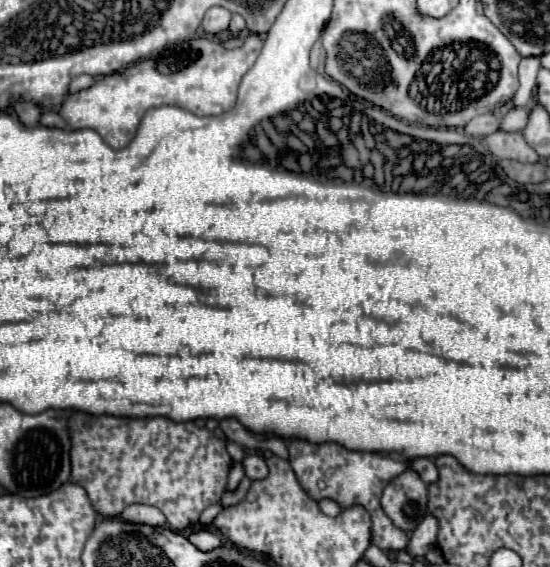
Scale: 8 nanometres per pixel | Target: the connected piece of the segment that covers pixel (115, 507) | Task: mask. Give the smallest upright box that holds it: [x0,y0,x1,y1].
[68,412,232,530]

